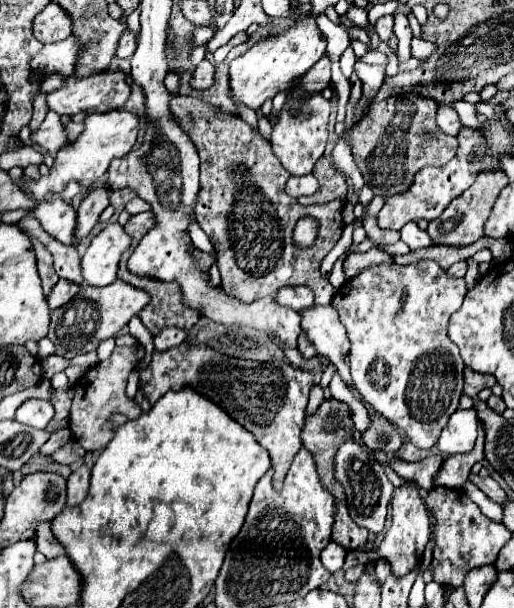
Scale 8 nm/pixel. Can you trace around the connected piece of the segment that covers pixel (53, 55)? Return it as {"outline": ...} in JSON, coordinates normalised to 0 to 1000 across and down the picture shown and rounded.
{"outline":[[[136,58],[125,67],[86,74],[86,81],[70,90],[70,97],[62,97],[62,113],[74,117],[78,123],[113,120],[113,123],[136,127],[144,123],[144,113],[160,84],[163,84],[163,74],[152,67],[148,58]]]}

